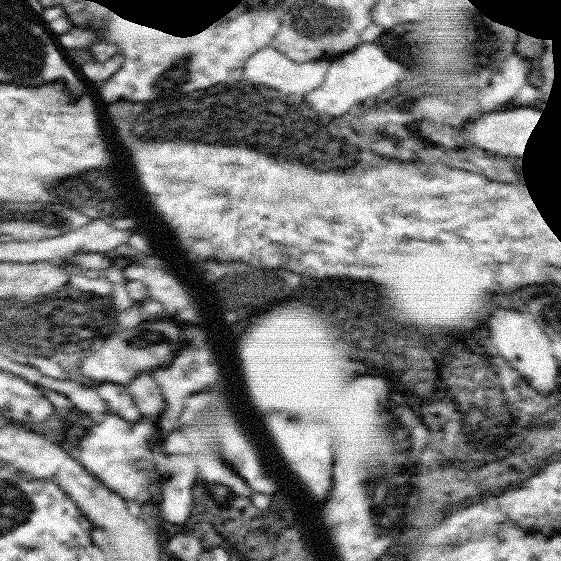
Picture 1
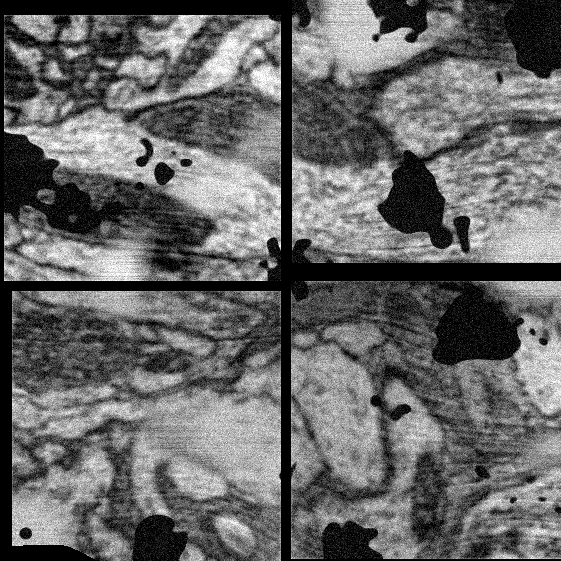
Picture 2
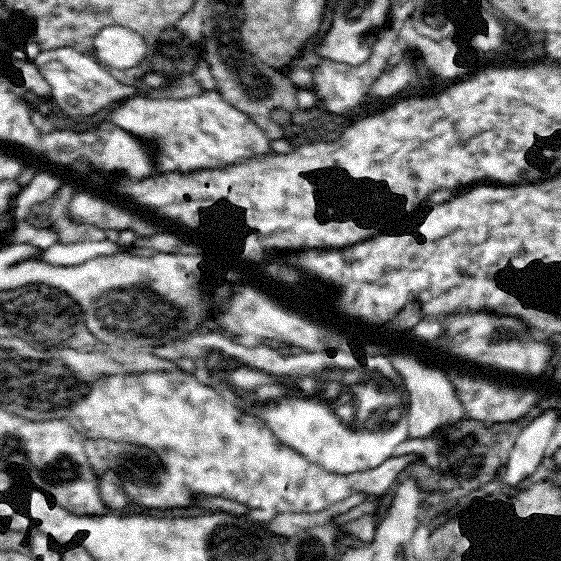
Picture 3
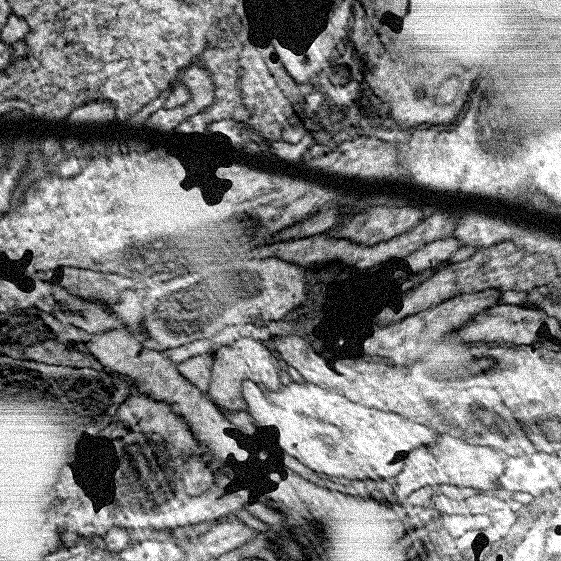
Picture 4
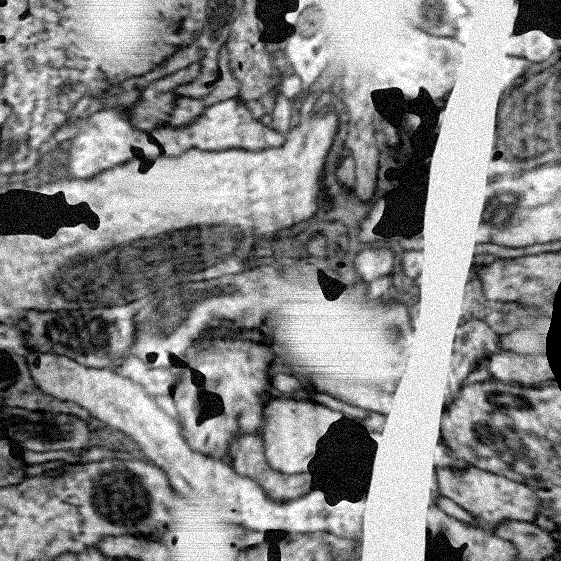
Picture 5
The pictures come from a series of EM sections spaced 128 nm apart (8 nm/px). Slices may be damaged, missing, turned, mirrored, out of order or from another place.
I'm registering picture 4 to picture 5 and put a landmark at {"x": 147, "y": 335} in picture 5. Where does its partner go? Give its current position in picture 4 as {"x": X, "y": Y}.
{"x": 176, "y": 316}

